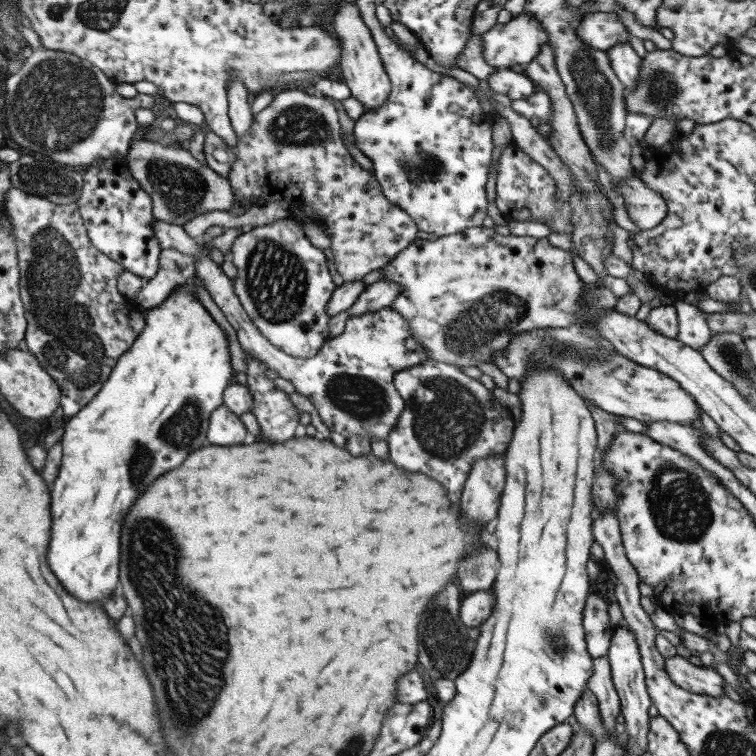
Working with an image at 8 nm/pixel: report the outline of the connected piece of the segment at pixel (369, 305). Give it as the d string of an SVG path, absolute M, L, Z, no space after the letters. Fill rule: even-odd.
M380 279L362 290L356 302L348 308L348 318L377 311L386 307L400 296L403 286L390 279Z

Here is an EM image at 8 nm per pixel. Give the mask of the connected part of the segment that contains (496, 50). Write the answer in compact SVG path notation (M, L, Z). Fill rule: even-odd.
M522 11L516 17L512 17L506 24L496 23L492 30L480 34L485 61L496 69L510 68L513 65L525 66L536 58L540 48L544 44L549 44L548 33L544 25L538 21L536 15L530 11Z

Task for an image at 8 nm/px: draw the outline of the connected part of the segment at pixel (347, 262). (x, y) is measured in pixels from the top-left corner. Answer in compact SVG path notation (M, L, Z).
M302 86L300 88L286 89L274 96L274 100L270 102L268 108L264 108L255 114L252 129L248 132L248 135L242 136L242 138L237 138L237 146L235 153L237 156L236 161L231 165L231 170L227 176L228 181L230 181L230 186L232 187L232 192L234 196L240 197L240 199L246 199L250 206L252 205L264 205L270 200L280 200L284 199L288 202L295 197L300 198L306 206L310 206L311 210L316 211L317 222L324 227L324 232L328 234L331 238L331 249L334 255L334 264L338 274L342 276L344 282L354 282L366 277L368 272L372 270L382 269L390 260L394 260L398 254L401 254L402 250L406 249L406 246L410 246L412 242L417 238L418 227L414 223L414 219L402 210L399 206L391 203L382 194L382 189L380 183L374 174L370 174L368 170L365 170L360 166L358 162L350 155L348 149L342 142L341 135L341 125L338 119L338 110L334 105L334 102L330 100L330 97L325 97L322 94L308 95L306 89Z

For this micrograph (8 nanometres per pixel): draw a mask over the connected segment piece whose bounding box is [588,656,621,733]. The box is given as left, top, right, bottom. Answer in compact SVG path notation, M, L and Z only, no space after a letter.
M607 656L593 658L594 670L588 678L588 688L598 699L600 717L608 733L614 733L616 717L621 713L620 697L612 682L611 666Z

